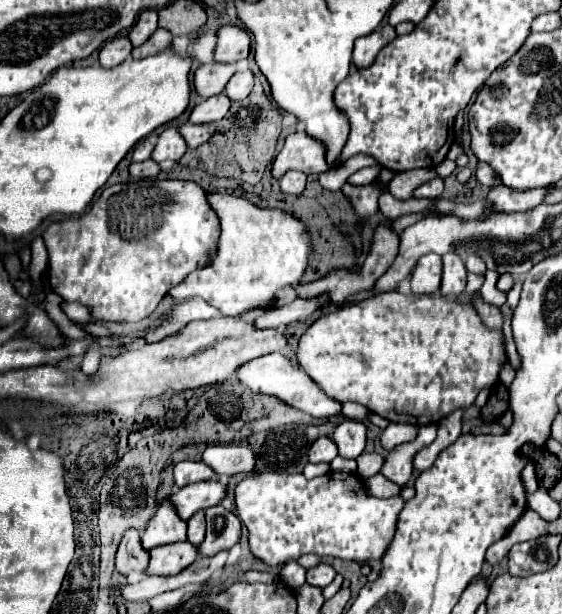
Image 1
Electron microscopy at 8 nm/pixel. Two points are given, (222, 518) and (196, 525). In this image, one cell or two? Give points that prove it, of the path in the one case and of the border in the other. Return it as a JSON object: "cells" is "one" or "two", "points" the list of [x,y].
{"cells":"two","points":[[197,546],[201,546],[205,539],[205,510]]}

